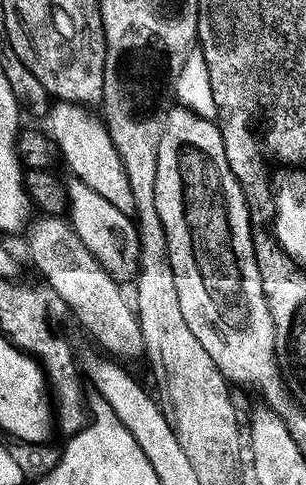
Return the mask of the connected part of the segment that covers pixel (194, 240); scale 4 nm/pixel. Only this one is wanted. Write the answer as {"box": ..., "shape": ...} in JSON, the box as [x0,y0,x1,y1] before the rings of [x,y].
{"box":[155,105,289,414],"shape":[[[175,105],[166,112],[162,125],[156,155],[155,204],[165,229],[182,316],[228,383],[240,383],[243,387],[260,391],[262,402],[278,414],[283,411],[289,392],[283,382],[283,372],[279,370],[279,359],[275,356],[275,322],[269,313],[255,260],[255,236],[251,227],[253,212],[241,185],[229,169],[229,161],[225,161],[225,145],[219,124]]]}

